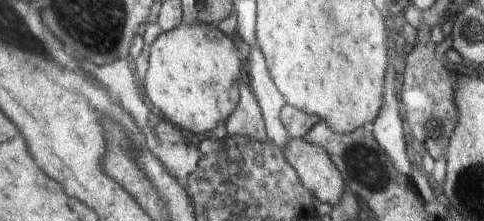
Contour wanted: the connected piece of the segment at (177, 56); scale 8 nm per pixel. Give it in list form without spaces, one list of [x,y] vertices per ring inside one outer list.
[[[183,23],[174,32],[164,34],[152,48],[150,58],[150,72],[146,80],[148,94],[152,102],[176,124],[182,128],[188,128],[189,133],[209,134],[220,126],[220,122],[227,123],[237,108],[238,102],[238,78],[240,78],[240,56],[236,50],[236,44],[220,30],[218,25],[202,24],[189,25]]]

